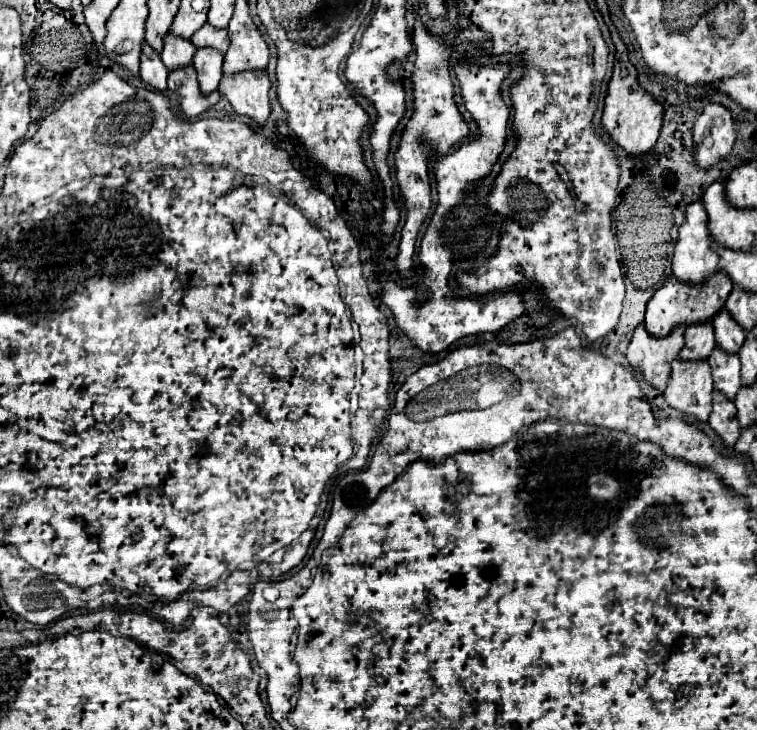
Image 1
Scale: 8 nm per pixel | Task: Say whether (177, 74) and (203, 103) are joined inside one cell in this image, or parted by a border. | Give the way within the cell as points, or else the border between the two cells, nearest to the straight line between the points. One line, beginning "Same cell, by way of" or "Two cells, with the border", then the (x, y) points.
Same cell, by way of (193, 96)

